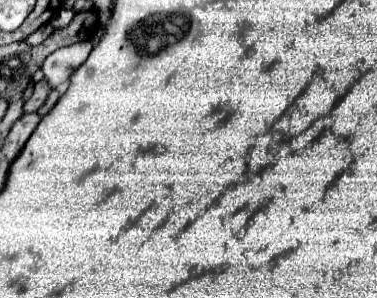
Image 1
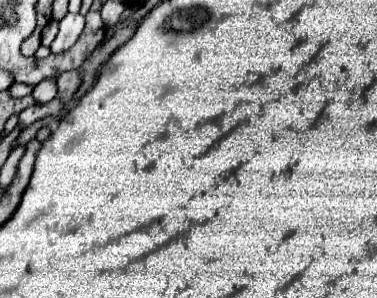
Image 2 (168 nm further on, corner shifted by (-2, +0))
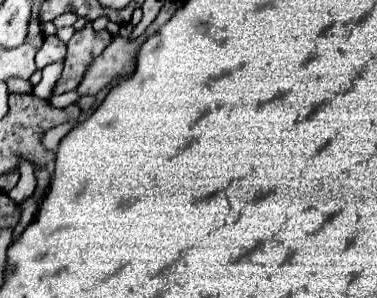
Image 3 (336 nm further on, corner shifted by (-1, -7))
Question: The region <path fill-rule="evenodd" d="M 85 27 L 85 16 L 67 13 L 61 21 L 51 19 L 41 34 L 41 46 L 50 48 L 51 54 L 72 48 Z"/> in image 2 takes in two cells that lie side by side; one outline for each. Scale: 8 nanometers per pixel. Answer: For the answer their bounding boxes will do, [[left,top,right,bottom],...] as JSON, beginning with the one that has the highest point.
[[49,13,85,54],[41,19,59,48]]

